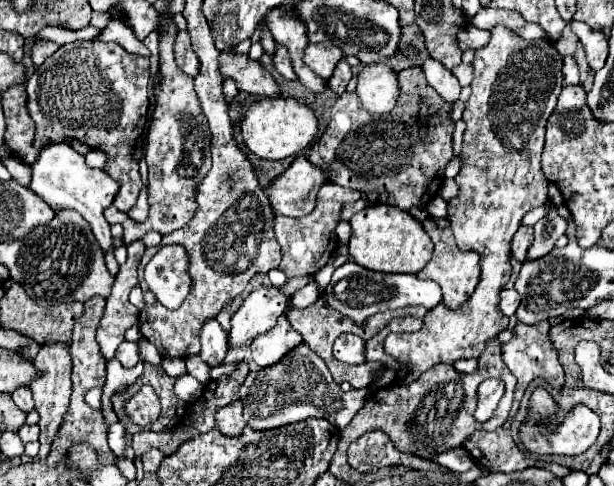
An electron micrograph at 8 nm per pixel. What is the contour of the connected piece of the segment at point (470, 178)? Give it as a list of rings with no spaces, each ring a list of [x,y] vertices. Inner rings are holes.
[[[494,26],[490,30],[490,42],[482,48],[476,50],[476,56],[474,56],[474,80],[472,80],[472,96],[468,98],[466,102],[466,110],[464,110],[464,122],[468,124],[466,126],[466,132],[464,132],[464,142],[462,142],[462,170],[460,174],[454,178],[456,184],[458,184],[458,196],[452,198],[448,202],[448,220],[450,220],[450,228],[454,232],[454,238],[456,238],[456,244],[462,252],[478,252],[480,256],[480,282],[472,294],[472,298],[468,298],[458,310],[448,310],[444,308],[442,304],[434,306],[432,310],[428,310],[428,314],[424,316],[424,322],[422,322],[422,328],[418,332],[404,332],[404,334],[388,334],[386,342],[384,342],[384,348],[390,356],[394,356],[396,360],[400,360],[402,368],[400,372],[396,374],[396,384],[410,384],[414,382],[420,374],[424,374],[426,370],[430,370],[434,364],[452,364],[454,360],[458,358],[478,358],[482,348],[486,346],[486,340],[488,338],[494,338],[498,336],[502,330],[506,330],[508,326],[508,318],[502,316],[502,312],[498,312],[498,292],[502,292],[504,284],[508,282],[510,278],[510,242],[512,242],[512,236],[514,232],[520,228],[522,224],[522,216],[530,210],[530,208],[536,208],[536,206],[542,206],[546,200],[548,200],[548,180],[544,178],[544,172],[542,172],[542,166],[540,166],[540,156],[542,156],[542,148],[544,148],[544,130],[546,130],[546,122],[548,122],[548,116],[552,114],[552,110],[556,108],[556,100],[560,96],[560,90],[562,90],[562,54],[548,42],[548,40],[524,40],[520,38],[518,34],[514,34],[512,30],[508,30],[506,26]]]

